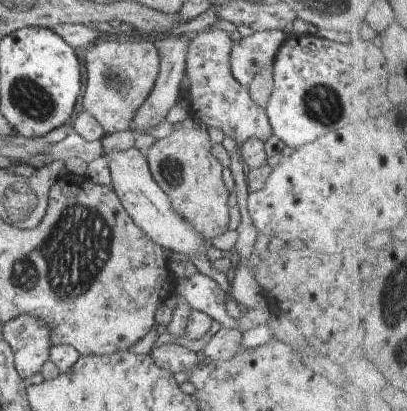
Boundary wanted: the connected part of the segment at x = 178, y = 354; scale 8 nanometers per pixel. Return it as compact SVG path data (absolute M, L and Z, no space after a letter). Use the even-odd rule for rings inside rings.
M166 342L161 346L154 346L150 356L155 363L163 369L175 372L192 371L200 360L204 361L206 356L202 353L195 353L182 345L174 345Z

